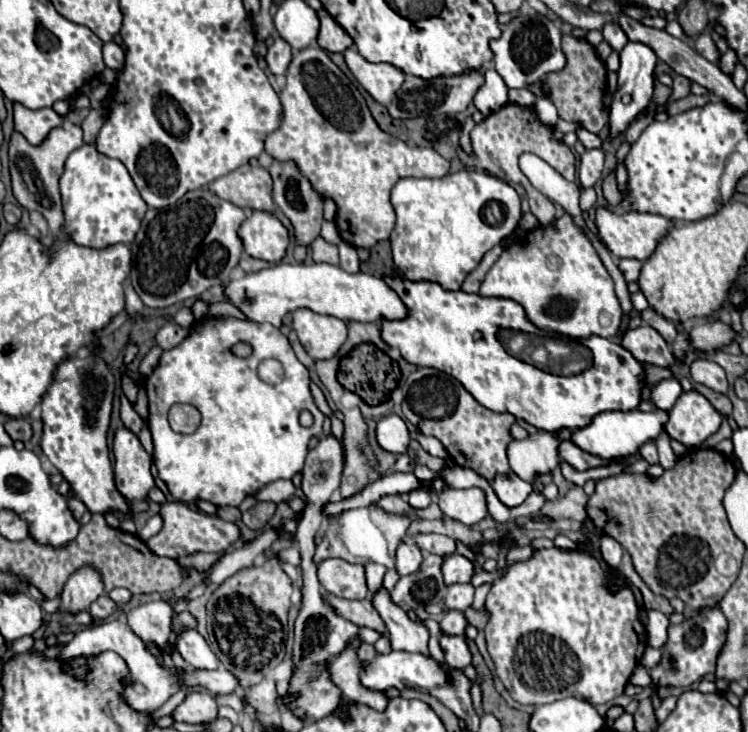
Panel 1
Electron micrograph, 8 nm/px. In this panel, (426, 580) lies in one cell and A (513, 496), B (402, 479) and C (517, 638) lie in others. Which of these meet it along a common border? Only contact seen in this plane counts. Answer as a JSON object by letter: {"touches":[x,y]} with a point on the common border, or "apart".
{"A":"apart","B":"apart","C":"apart"}

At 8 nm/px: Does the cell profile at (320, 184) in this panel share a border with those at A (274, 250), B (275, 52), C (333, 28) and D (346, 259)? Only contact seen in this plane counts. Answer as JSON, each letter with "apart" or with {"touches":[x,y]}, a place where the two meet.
{"A":"apart","B":{"touches":[289,63]},"C":{"touches":[321,47]},"D":{"touches":[350,245]}}

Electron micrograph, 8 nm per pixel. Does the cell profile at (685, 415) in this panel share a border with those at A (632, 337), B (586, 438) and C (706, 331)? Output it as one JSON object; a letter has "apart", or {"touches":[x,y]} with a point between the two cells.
{"A":"apart","B":{"touches":[667,420]},"C":"apart"}

